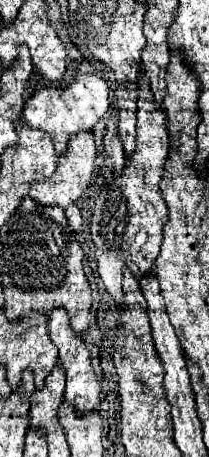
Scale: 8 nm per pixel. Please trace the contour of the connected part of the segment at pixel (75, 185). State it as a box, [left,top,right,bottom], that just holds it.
[30,131,96,209]

